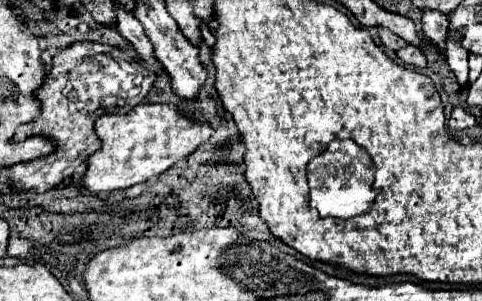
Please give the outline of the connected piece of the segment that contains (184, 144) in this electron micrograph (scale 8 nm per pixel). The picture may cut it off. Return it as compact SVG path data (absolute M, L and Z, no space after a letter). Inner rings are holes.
M138 105L126 115L102 115L94 123L94 129L102 147L90 157L82 177L84 187L92 193L110 193L144 183L194 153L198 145L208 141L214 133L208 123L196 123L190 117L182 117L172 105Z

